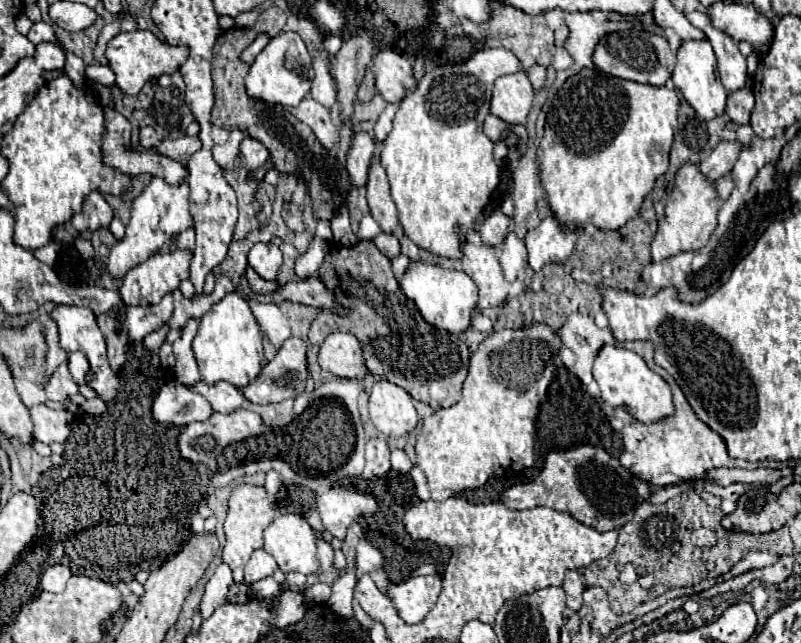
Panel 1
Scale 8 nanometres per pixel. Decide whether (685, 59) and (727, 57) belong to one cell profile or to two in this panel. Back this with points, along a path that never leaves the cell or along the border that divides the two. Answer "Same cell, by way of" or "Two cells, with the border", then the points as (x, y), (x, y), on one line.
Two cells, with the border (706, 38), (714, 49), (720, 80), (728, 93)

